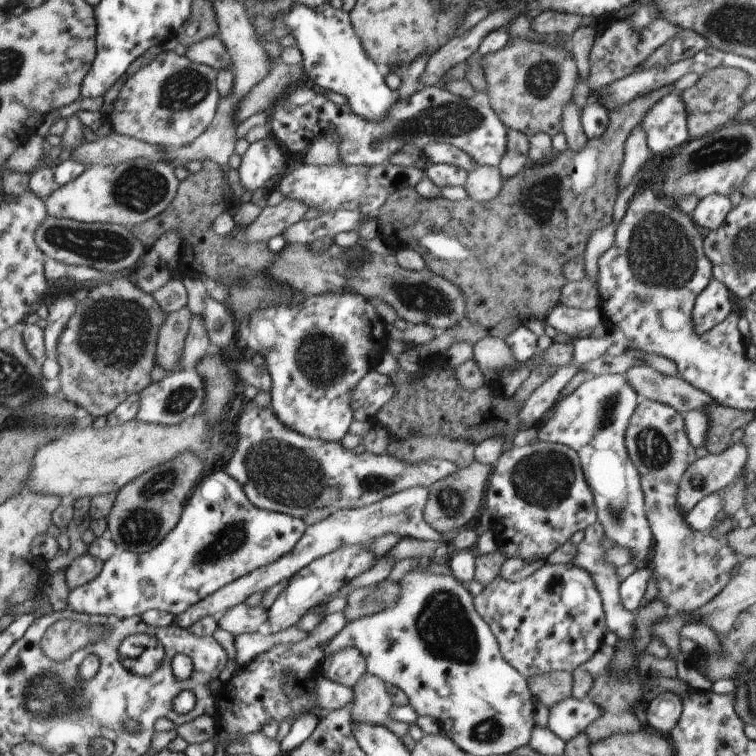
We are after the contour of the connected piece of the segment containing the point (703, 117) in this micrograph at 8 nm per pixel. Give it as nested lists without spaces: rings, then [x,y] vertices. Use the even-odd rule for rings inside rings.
[[[728,66],[716,67],[708,74],[700,75],[694,86],[683,89],[680,98],[686,106],[688,132],[692,139],[706,136],[720,127],[736,121],[738,113],[744,106],[742,94],[753,83],[753,78],[740,68]]]

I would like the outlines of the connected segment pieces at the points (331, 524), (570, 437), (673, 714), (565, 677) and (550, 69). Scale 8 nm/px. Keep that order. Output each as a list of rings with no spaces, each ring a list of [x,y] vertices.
[[[416,486],[416,488],[407,488],[402,490],[402,492],[398,492],[398,494],[391,494],[378,502],[363,507],[337,510],[322,521],[305,528],[304,536],[298,540],[292,552],[282,556],[280,560],[272,562],[272,564],[262,566],[261,569],[237,578],[234,582],[223,586],[214,594],[204,598],[204,600],[193,604],[182,614],[175,615],[174,623],[189,629],[194,622],[198,622],[205,616],[214,616],[215,619],[219,619],[228,608],[244,603],[255,592],[265,592],[268,588],[272,588],[272,586],[282,582],[282,580],[288,581],[294,573],[308,566],[310,562],[314,562],[316,558],[322,558],[322,556],[338,550],[342,544],[362,544],[362,542],[367,542],[372,540],[372,538],[375,539],[385,534],[398,534],[402,538],[440,540],[442,542],[442,533],[436,532],[422,518],[423,505],[428,502],[428,492],[430,492],[428,488]]]
[[[622,374],[591,375],[572,394],[564,396],[556,402],[557,407],[554,406],[550,410],[546,420],[540,421],[542,428],[537,428],[537,432],[540,441],[560,443],[569,446],[578,453],[586,482],[592,490],[597,510],[597,522],[602,524],[604,536],[612,540],[616,546],[630,550],[630,554],[632,554],[631,562],[640,568],[650,560],[654,540],[648,524],[640,475],[636,466],[632,464],[628,452],[626,452],[626,439],[624,438],[628,422],[638,403],[638,394],[634,392],[634,388],[630,386],[628,379],[624,378]]]
[[[662,692],[648,703],[646,710],[649,729],[668,736],[682,714],[682,698],[677,692]]]
[[[558,671],[550,674],[539,674],[534,678],[527,679],[531,693],[540,702],[550,710],[558,702],[571,697],[573,687],[573,672]]]
[[[510,37],[508,44],[506,44],[502,50],[498,50],[498,52],[494,52],[494,54],[488,54],[488,56],[481,57],[481,63],[483,64],[483,71],[485,72],[485,82],[483,85],[477,86],[477,89],[482,97],[485,97],[489,100],[492,110],[494,110],[494,112],[498,115],[500,122],[502,122],[505,127],[508,129],[522,131],[528,137],[531,137],[538,132],[546,133],[553,137],[562,131],[562,124],[560,124],[562,120],[562,110],[564,110],[564,106],[566,106],[568,102],[573,102],[574,88],[578,78],[580,77],[578,67],[574,62],[574,56],[572,56],[572,49],[568,50],[564,44],[558,44],[558,42],[554,42],[553,37],[552,42],[532,42],[532,40],[528,40],[528,38]]]

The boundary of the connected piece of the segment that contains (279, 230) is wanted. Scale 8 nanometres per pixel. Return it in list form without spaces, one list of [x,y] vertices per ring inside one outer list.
[[[284,199],[278,205],[266,206],[260,216],[246,227],[241,234],[245,242],[268,242],[273,236],[283,234],[284,230],[304,219],[309,207],[302,200]]]

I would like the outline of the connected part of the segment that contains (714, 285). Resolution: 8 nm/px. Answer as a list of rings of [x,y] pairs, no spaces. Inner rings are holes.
[[[712,278],[708,286],[696,297],[693,306],[694,332],[704,334],[716,324],[720,324],[730,314],[731,304],[728,288]]]

